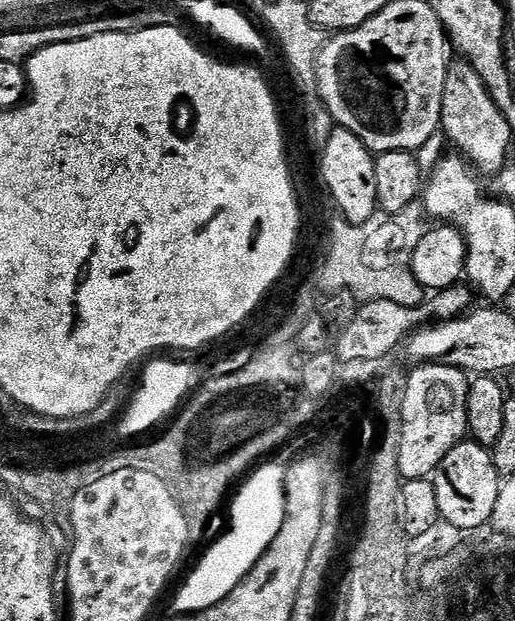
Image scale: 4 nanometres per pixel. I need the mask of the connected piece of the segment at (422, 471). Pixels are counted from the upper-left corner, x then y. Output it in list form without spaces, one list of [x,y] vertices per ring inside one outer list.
[[[428,361],[416,365],[408,375],[406,401],[402,405],[400,422],[400,452],[398,465],[405,480],[423,479],[431,476],[440,462],[469,434],[468,417],[465,410],[456,411],[456,405],[463,402],[459,387],[464,375],[456,367],[447,367],[444,361]]]

